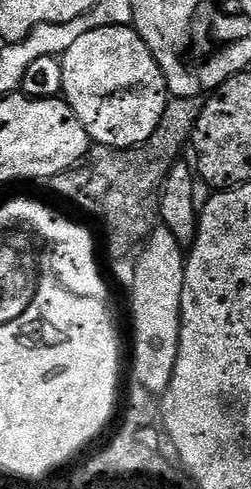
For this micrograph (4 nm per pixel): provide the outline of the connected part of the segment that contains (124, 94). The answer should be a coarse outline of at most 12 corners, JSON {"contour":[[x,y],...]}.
{"contour":[[134,27],[81,34],[62,99],[96,145],[155,133],[167,80]]}

